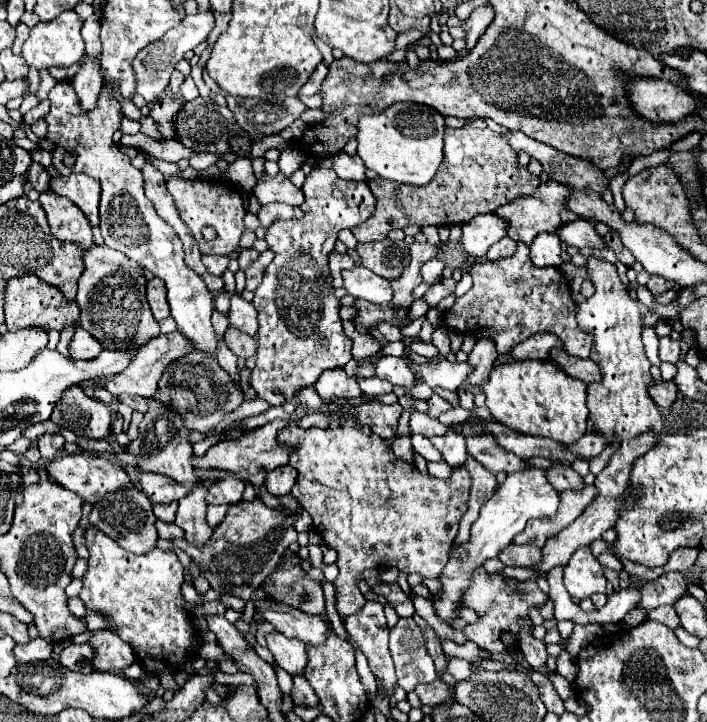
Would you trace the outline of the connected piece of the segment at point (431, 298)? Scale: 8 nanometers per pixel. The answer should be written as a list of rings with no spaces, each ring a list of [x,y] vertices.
[[[443,278],[443,280],[439,280],[437,284],[433,284],[427,292],[425,292],[425,300],[429,302],[429,306],[435,306],[439,300],[443,300],[445,296],[449,296],[449,294],[453,294],[455,292],[455,286],[457,286],[457,280],[453,280],[453,278]]]

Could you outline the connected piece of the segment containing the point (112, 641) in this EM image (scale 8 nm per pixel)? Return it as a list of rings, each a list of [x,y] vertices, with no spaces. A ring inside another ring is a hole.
[[[97,630],[95,636],[89,640],[97,648],[97,656],[93,660],[95,670],[121,674],[121,670],[129,668],[135,662],[135,654],[127,642],[123,642],[117,634],[107,630]]]

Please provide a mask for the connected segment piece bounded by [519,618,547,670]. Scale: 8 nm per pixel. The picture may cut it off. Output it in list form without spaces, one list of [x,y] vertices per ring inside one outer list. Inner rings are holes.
[[[519,618],[519,628],[521,628],[519,630],[519,648],[525,654],[527,664],[537,670],[547,660],[545,642],[543,640],[537,640],[535,636],[531,636],[531,622],[527,622],[525,618]]]

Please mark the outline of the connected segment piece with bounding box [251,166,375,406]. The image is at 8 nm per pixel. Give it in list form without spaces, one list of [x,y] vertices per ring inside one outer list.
[[[315,166],[305,178],[303,194],[305,204],[301,210],[305,216],[297,222],[273,222],[267,230],[265,240],[277,256],[267,266],[253,298],[259,314],[259,348],[257,364],[251,372],[251,386],[271,406],[279,406],[293,398],[295,390],[315,384],[321,372],[345,366],[351,360],[353,342],[341,328],[341,304],[333,294],[327,258],[337,240],[337,232],[365,222],[375,208],[375,198],[367,182],[341,180],[333,170],[321,166]]]

